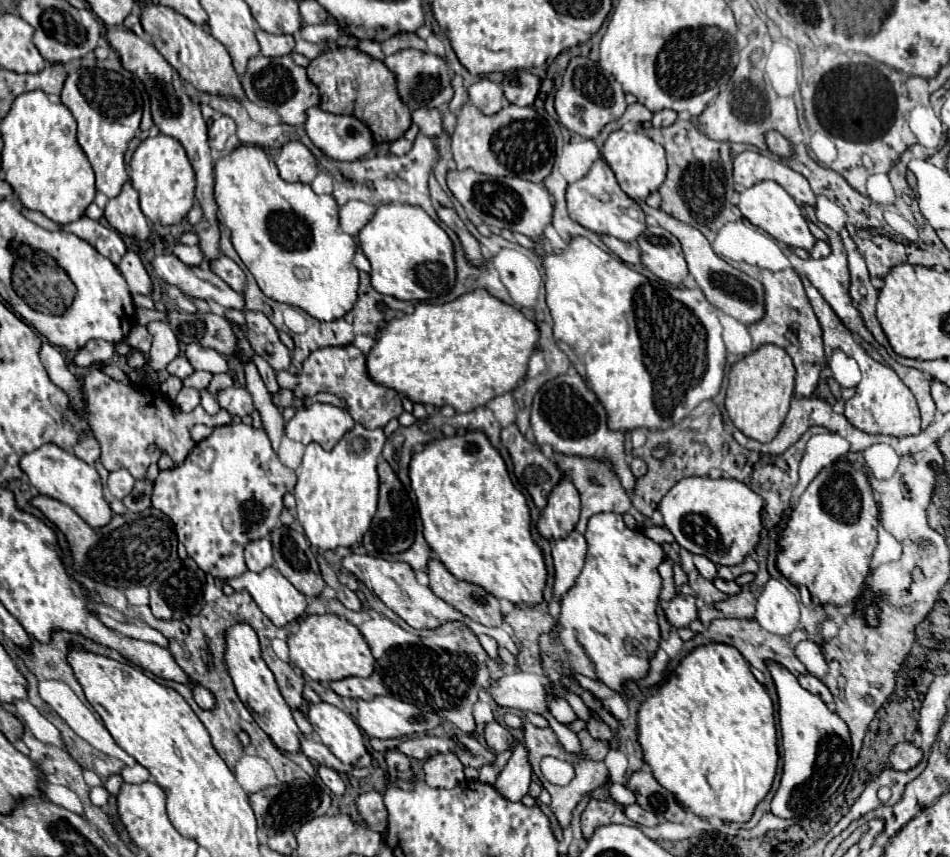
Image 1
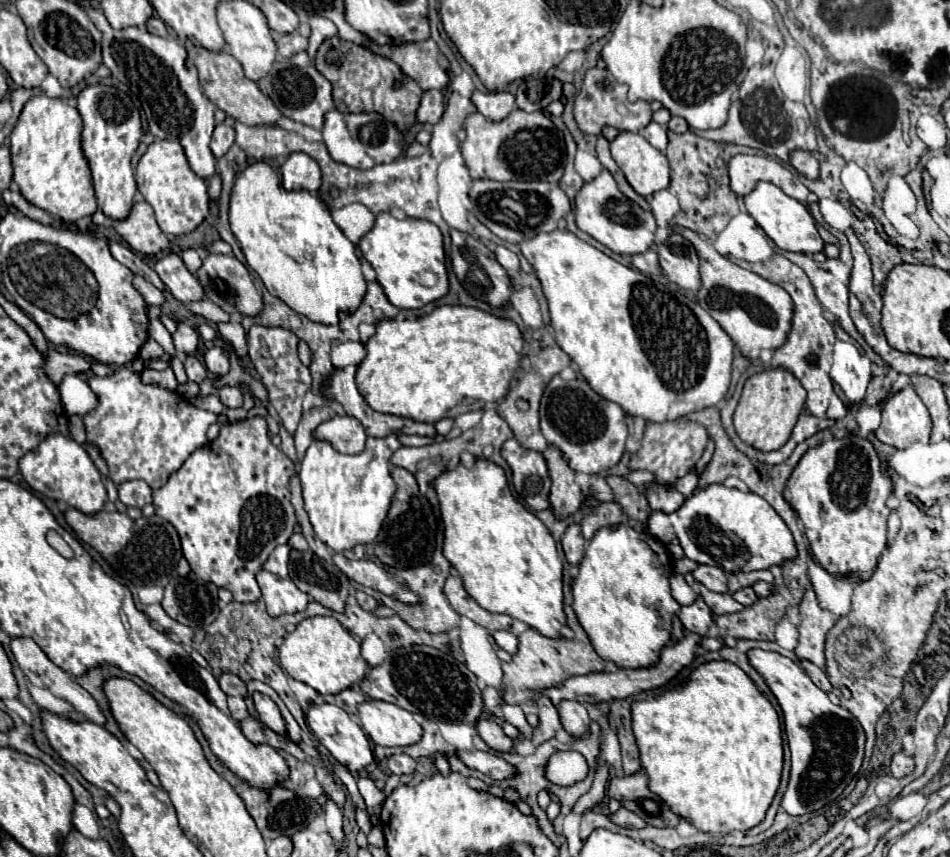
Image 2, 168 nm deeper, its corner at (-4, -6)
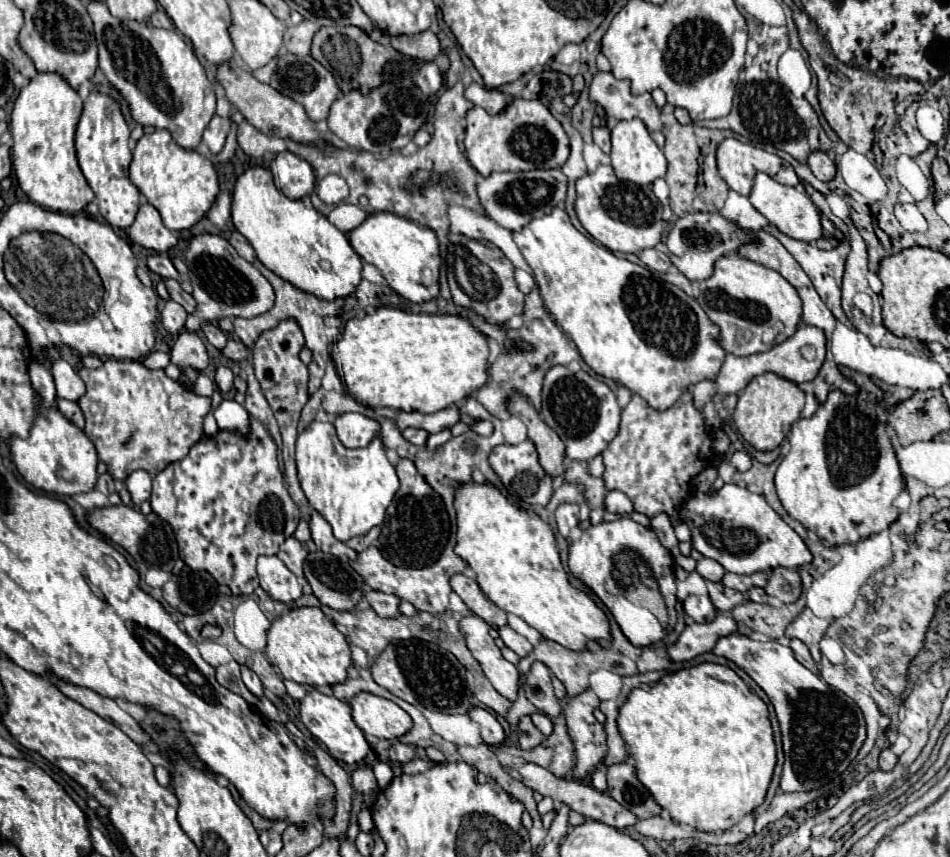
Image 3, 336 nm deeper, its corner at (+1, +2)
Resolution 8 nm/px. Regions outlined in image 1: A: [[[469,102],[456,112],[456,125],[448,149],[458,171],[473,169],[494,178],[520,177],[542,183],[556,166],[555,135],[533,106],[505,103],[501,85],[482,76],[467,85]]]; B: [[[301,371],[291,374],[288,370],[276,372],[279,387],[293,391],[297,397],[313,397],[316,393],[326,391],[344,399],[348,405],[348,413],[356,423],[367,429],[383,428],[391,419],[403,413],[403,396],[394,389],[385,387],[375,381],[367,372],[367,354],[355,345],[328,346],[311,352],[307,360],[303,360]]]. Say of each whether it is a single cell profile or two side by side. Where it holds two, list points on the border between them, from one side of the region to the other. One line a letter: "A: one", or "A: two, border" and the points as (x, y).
A: two, border (469, 102), (484, 114), (490, 115), (505, 103)
B: one

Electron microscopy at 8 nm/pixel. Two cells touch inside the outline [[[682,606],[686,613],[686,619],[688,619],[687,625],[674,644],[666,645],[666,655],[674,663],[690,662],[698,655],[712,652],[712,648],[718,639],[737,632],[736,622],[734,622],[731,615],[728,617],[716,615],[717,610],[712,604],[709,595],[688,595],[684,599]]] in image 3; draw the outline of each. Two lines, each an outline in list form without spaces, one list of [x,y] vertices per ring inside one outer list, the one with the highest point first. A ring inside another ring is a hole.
[[[688,595],[682,606],[688,621],[708,623],[717,617],[717,610],[709,595]]]
[[[731,615],[717,616],[708,623],[687,621],[675,643],[666,645],[666,655],[674,663],[690,662],[698,655],[712,652],[718,639],[736,632],[736,622]]]

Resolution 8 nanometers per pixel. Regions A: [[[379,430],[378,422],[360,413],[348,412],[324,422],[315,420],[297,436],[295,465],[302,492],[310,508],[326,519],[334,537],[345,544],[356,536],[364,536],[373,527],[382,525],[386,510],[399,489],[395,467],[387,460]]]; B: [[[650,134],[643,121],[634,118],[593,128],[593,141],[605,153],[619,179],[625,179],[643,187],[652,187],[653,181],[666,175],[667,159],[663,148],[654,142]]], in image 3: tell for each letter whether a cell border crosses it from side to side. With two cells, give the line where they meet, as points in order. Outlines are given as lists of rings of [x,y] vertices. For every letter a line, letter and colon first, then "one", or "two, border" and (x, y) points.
A: two, border (332, 420), (337, 438), (347, 447), (365, 446), (376, 435), (378, 436)
B: two, border (610, 125), (610, 151), (607, 157)

